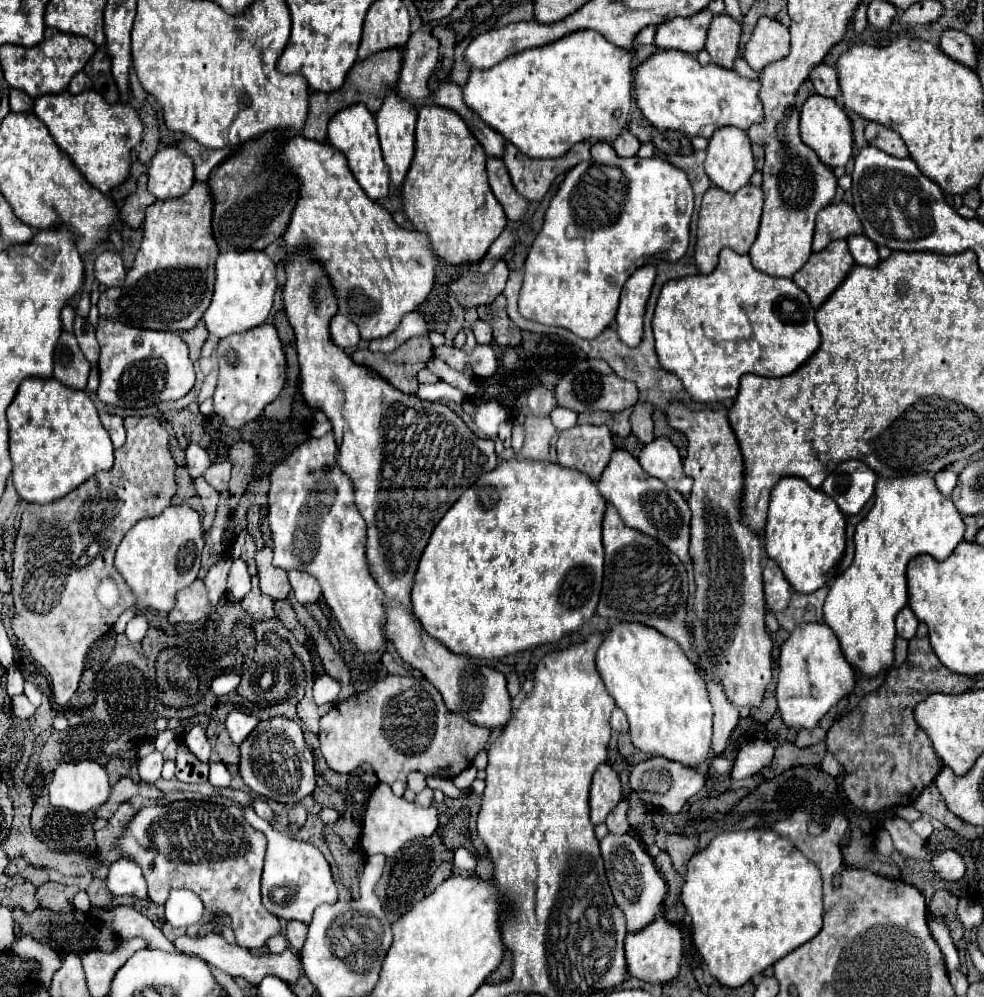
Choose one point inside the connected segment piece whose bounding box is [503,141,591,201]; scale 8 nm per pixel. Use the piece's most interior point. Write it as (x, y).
(531, 177)

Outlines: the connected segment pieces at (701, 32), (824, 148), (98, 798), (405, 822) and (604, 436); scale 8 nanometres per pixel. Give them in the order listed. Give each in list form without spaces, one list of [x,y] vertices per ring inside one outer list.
[[[701,9],[693,17],[675,17],[657,25],[657,49],[675,49],[689,55],[699,53],[705,45],[711,17],[713,13],[709,9]]]
[[[817,93],[811,95],[811,97],[807,97],[807,101],[803,103],[803,109],[801,109],[801,135],[803,135],[803,141],[829,167],[847,165],[847,161],[853,157],[855,141],[853,141],[851,119],[845,113],[843,105],[837,103],[831,97],[823,97],[823,95],[817,95]]]
[[[63,761],[57,765],[55,773],[53,773],[53,781],[49,785],[49,801],[53,807],[57,809],[67,809],[73,813],[87,813],[87,811],[95,811],[99,805],[103,805],[107,801],[111,793],[109,787],[109,779],[107,779],[107,771],[103,765],[99,765],[97,761]]]
[[[379,783],[365,811],[365,839],[361,835],[361,845],[367,855],[383,853],[389,857],[389,855],[395,855],[407,841],[413,841],[417,837],[431,837],[438,826],[438,810],[434,809],[434,806],[417,807],[415,803],[403,797],[395,797],[389,785]]]
[[[577,425],[575,429],[559,433],[557,463],[597,481],[605,471],[613,449],[611,433],[605,425]]]

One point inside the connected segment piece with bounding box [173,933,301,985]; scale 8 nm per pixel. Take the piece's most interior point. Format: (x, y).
(233, 960)

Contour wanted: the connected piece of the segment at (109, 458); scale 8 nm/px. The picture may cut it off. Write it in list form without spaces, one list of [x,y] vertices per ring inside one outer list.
[[[25,379],[7,407],[13,483],[27,503],[47,505],[65,497],[87,479],[113,467],[113,445],[99,423],[97,409],[85,391],[67,389],[51,379]]]

